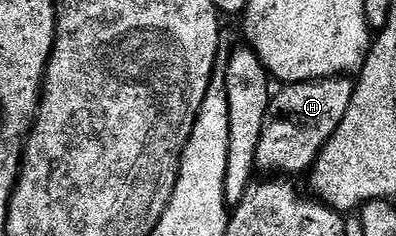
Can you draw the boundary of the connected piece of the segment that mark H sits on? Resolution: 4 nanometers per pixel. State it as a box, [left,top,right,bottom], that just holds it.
[255,77,354,175]

